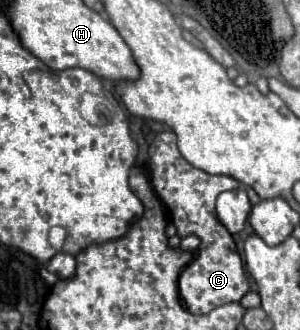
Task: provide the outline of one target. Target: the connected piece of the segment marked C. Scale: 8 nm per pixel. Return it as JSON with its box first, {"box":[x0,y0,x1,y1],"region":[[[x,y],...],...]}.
{"box":[149,132,249,314],"region":[[[161,132],[149,146],[149,166],[151,184],[157,196],[163,200],[171,214],[171,222],[177,228],[177,236],[195,234],[201,244],[195,258],[185,266],[179,278],[179,294],[191,314],[207,314],[217,306],[239,302],[249,292],[249,280],[243,272],[241,256],[237,254],[233,236],[219,222],[215,212],[215,200],[225,190],[235,190],[241,186],[231,176],[213,176],[195,166],[191,166],[179,152],[173,132]]]}

